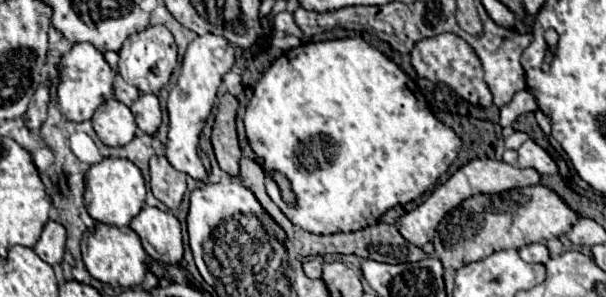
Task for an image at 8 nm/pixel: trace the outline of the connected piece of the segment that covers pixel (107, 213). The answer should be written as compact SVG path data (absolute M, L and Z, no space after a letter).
M102 159L100 163L92 165L86 173L86 191L84 191L84 203L92 219L114 225L114 227L126 227L142 209L142 203L146 199L146 185L140 169L128 161L128 159Z

